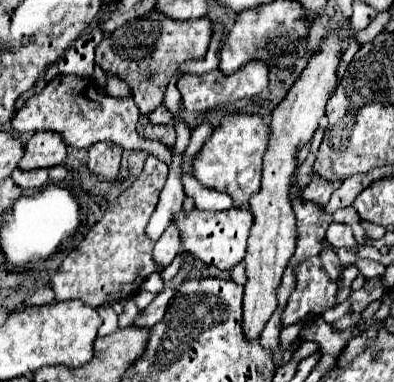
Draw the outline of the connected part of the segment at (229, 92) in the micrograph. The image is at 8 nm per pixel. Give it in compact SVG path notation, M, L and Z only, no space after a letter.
M250 61L232 75L224 75L220 69L214 69L214 71L204 73L204 75L184 73L184 75L180 75L176 85L178 85L178 91L182 93L184 109L188 109L188 111L208 111L216 105L234 103L238 99L254 97L260 91L264 91L266 85L268 85L268 67L266 67L264 61Z

